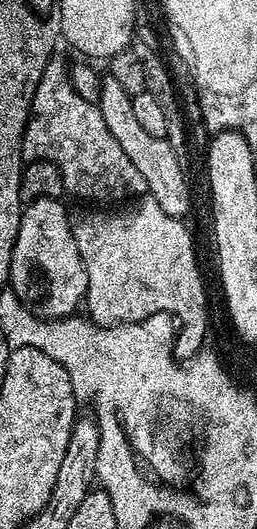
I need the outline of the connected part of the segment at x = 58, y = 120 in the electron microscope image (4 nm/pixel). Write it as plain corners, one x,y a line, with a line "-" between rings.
59,55
48,60
42,71
42,79
34,91
32,109
28,112
28,122
24,128
22,151
25,162
49,161
56,165
58,171
62,171
64,192
69,198
72,196
77,197
80,201
101,201
104,204
101,206
108,207
111,201
128,203
133,199
145,196
148,191
146,179
142,179
138,167
134,167
134,163
130,163
126,151
122,151
121,145
114,140
114,135
110,135
110,127
106,127
106,123
102,119
99,104
82,99
82,95
78,95
78,91
74,91
69,62
64,62

